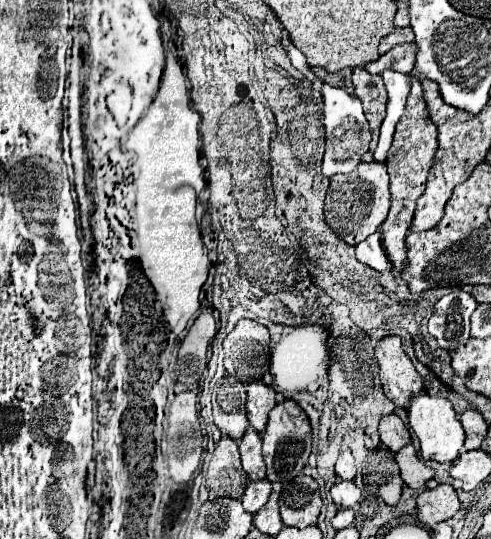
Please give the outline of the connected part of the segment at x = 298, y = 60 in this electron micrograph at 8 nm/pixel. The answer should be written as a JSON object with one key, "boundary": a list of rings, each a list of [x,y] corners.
{"boundary":[[[283,31],[283,41],[287,39],[287,45],[285,45],[285,49],[287,49],[287,53],[289,53],[289,59],[291,59],[291,63],[309,79],[309,73],[311,73],[311,69],[309,69],[309,65],[307,65],[307,61],[305,61],[305,57],[303,57],[303,53],[301,51],[297,51],[291,43],[289,43],[289,35],[287,35],[287,31]]]}

